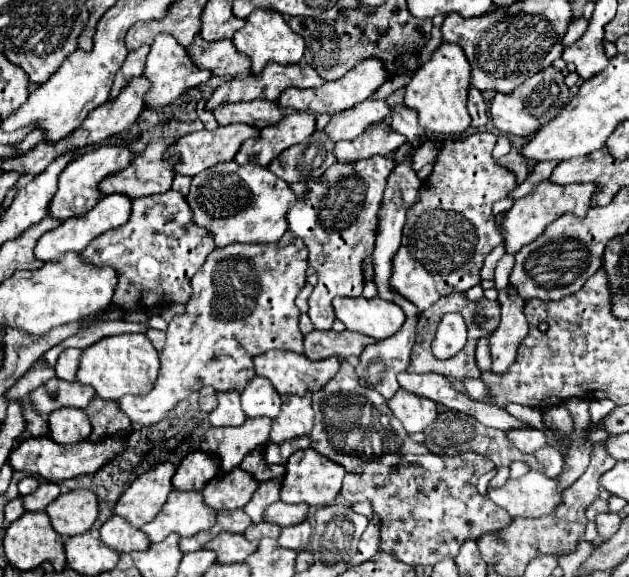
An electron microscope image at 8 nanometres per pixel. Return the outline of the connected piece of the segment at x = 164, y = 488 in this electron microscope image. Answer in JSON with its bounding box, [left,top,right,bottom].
[115,463,175,527]

